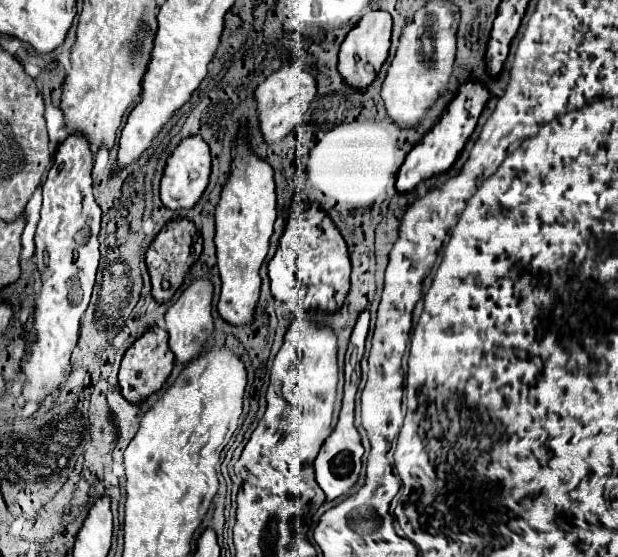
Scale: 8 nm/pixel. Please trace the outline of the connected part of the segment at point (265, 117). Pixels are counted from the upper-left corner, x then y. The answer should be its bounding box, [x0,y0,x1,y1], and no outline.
[257,63,317,143]

